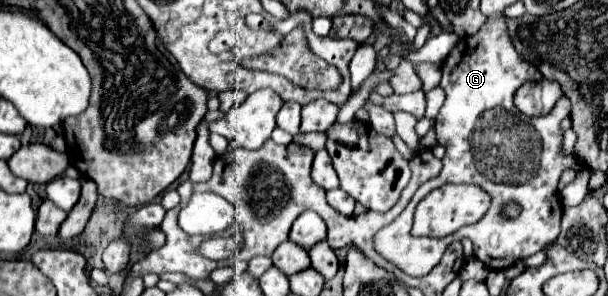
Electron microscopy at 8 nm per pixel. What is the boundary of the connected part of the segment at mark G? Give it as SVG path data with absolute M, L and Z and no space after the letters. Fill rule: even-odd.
M494 16L488 18L488 22L478 30L478 34L472 34L470 38L464 38L456 44L456 48L450 52L450 56L444 60L442 66L442 82L440 86L446 92L446 100L444 106L440 108L438 116L436 116L436 138L438 144L446 146L446 156L442 158L442 172L438 174L438 178L422 184L418 188L418 192L414 194L414 198L410 200L410 204L406 206L406 210L388 226L380 228L374 236L374 250L388 262L392 262L396 268L400 268L404 274L408 276L426 276L432 268L439 264L446 246L454 240L462 240L462 238L470 238L474 244L474 256L478 260L482 260L490 270L506 270L510 268L514 262L524 260L540 250L544 250L544 246L550 240L556 240L556 236L560 234L560 216L562 216L562 206L558 200L558 180L560 174L568 168L574 170L582 170L584 164L578 158L576 152L566 154L562 150L562 136L564 130L560 126L560 122L570 114L570 100L566 96L562 96L562 100L554 106L554 110L542 118L526 118L518 112L518 108L514 106L512 98L514 92L518 90L518 86L522 86L524 82L532 82L542 78L542 74L538 74L538 68L532 66L530 62L526 62L512 46L510 36L506 32L506 24L502 22L502 16ZM446 184L476 184L480 186L490 198L490 210L482 216L482 220L478 220L476 224L464 226L454 234L448 234L446 238L430 238L430 236L412 236L412 220L414 220L414 210L418 206L418 202L430 194L434 188L446 186ZM506 202L518 202L522 206L522 214L514 220L502 220L498 218L498 210L502 208L502 204Z

